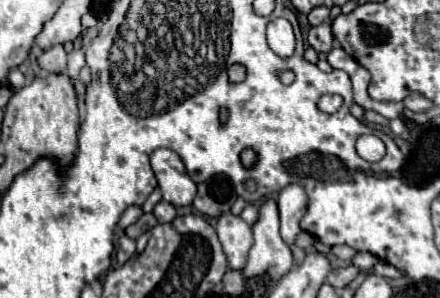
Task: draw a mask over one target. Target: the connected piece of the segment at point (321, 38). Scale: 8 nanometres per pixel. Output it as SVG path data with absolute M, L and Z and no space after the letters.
M323 22L319 26L313 26L307 34L307 42L311 48L315 48L317 52L329 52L331 44L333 44L333 34L331 34L331 24Z

